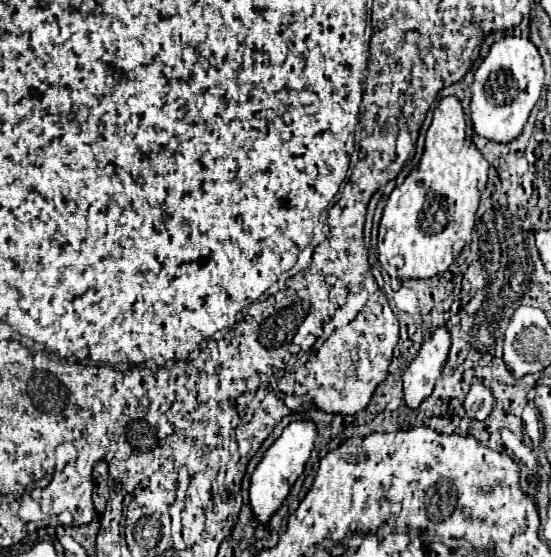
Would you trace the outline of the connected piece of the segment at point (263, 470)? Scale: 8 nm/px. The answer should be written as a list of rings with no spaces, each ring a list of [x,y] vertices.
[[[295,420],[283,430],[283,434],[275,440],[275,444],[265,452],[263,460],[259,462],[259,466],[255,468],[255,472],[251,476],[251,488],[249,488],[249,502],[251,502],[257,522],[261,522],[261,524],[269,522],[271,516],[279,510],[279,506],[287,498],[291,486],[303,474],[309,454],[313,452],[315,440],[317,440],[317,424],[311,420],[305,420],[305,422]]]

